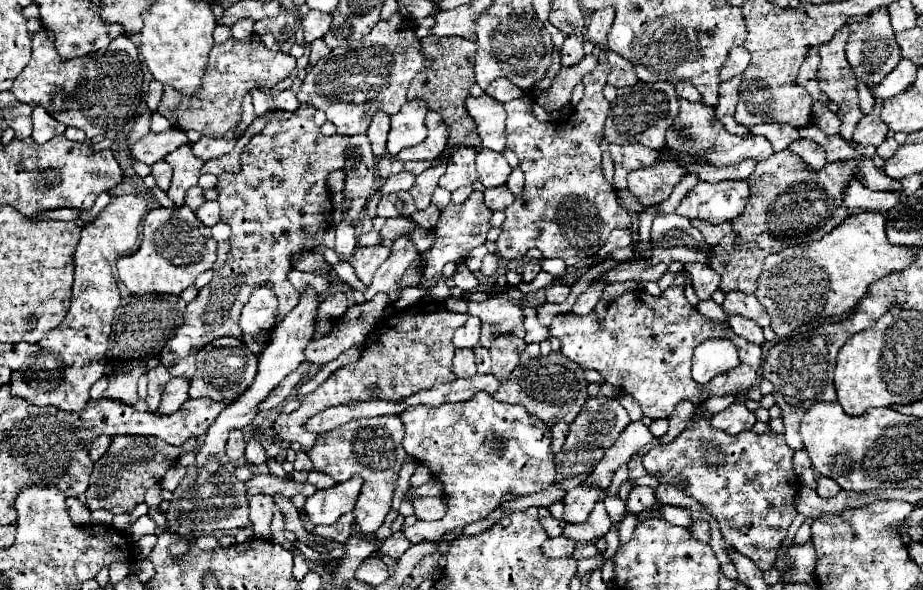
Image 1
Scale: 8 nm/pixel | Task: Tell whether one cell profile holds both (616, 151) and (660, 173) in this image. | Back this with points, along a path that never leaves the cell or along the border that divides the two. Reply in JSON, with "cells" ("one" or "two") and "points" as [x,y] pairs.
{"cells":"two","points":[[626,189],[627,176],[630,175],[630,173],[633,172],[633,170],[643,169],[652,166],[656,161],[658,161],[658,159],[662,157]]}

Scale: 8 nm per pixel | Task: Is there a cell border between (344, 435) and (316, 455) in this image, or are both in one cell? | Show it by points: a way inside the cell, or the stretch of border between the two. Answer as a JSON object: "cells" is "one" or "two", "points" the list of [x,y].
{"cells":"one","points":[[322,451]]}

